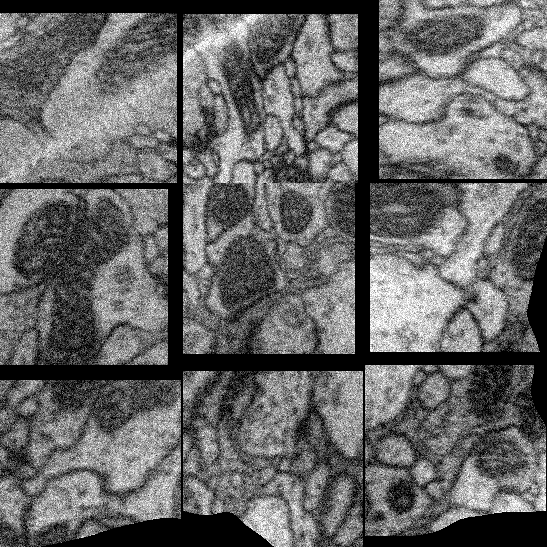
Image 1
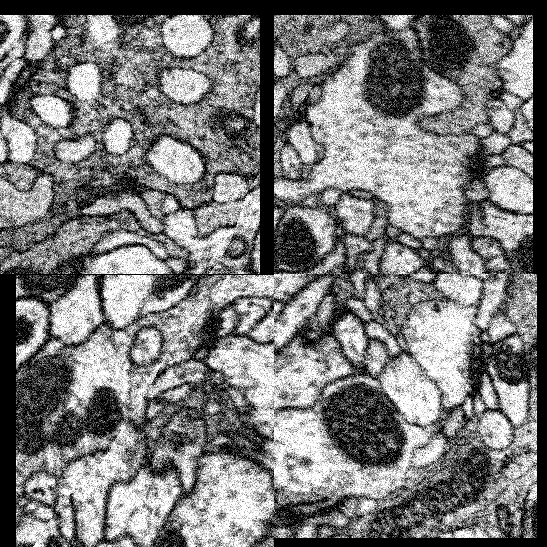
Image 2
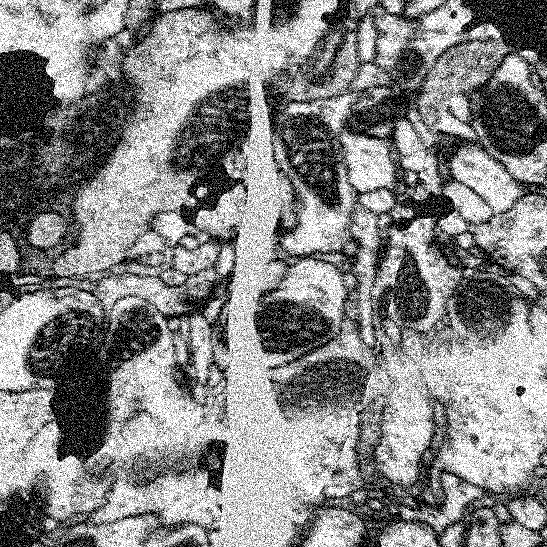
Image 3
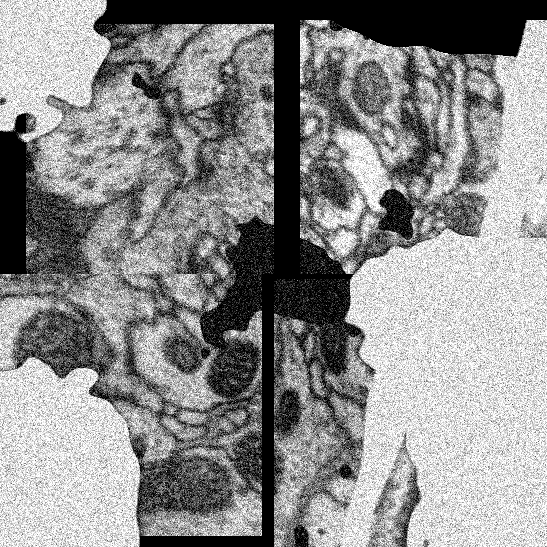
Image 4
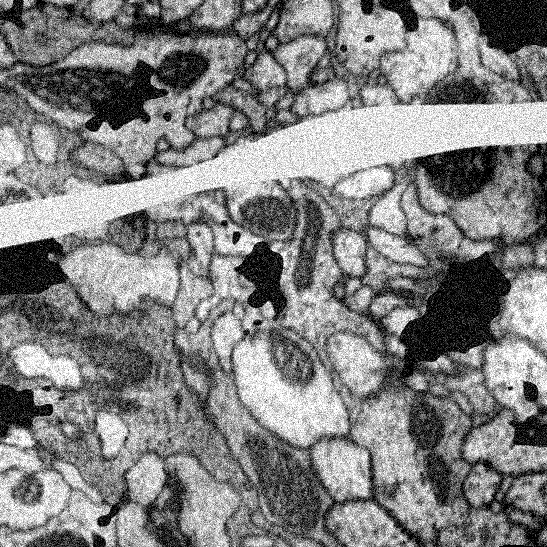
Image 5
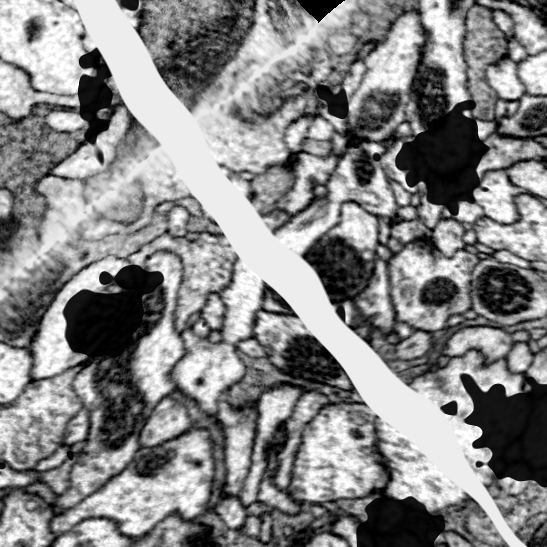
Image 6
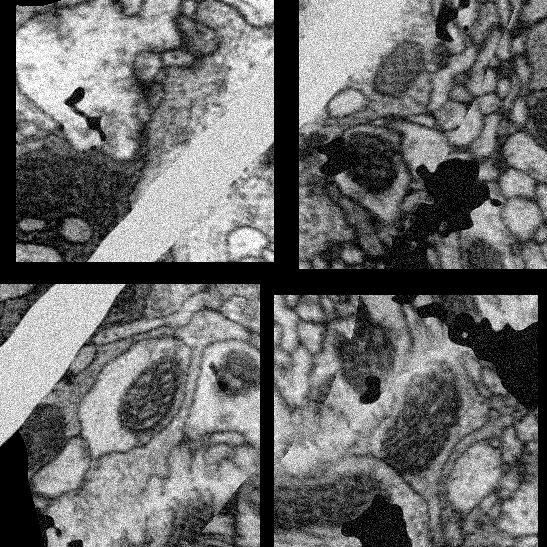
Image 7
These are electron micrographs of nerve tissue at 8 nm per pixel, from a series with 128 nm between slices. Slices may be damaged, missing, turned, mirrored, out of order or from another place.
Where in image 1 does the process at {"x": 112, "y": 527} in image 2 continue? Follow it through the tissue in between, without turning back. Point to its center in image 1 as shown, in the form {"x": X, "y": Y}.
{"x": 167, "y": 397}

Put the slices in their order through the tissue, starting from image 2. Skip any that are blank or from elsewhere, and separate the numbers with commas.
2, 5, 6, 1, 3, 7, 4

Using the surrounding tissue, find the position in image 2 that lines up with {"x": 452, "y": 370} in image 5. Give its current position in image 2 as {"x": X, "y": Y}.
{"x": 158, "y": 418}

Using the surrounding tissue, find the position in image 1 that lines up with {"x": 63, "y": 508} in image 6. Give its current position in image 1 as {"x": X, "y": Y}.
{"x": 34, "y": 465}

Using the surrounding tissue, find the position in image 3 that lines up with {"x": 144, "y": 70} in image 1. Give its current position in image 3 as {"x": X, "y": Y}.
{"x": 212, "y": 134}

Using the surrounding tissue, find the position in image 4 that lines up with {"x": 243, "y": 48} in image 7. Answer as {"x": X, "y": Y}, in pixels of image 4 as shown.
{"x": 260, "y": 101}

